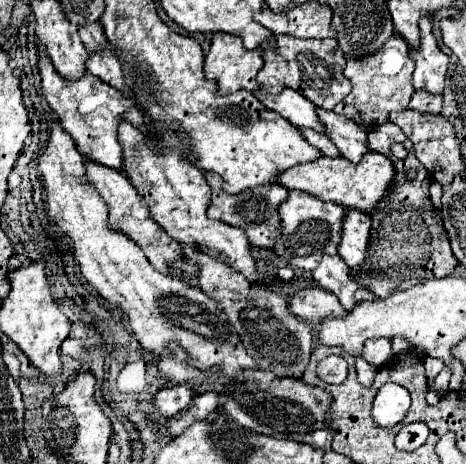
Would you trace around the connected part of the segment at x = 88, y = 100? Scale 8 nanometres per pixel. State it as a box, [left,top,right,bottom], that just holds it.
[38,54,146,170]

